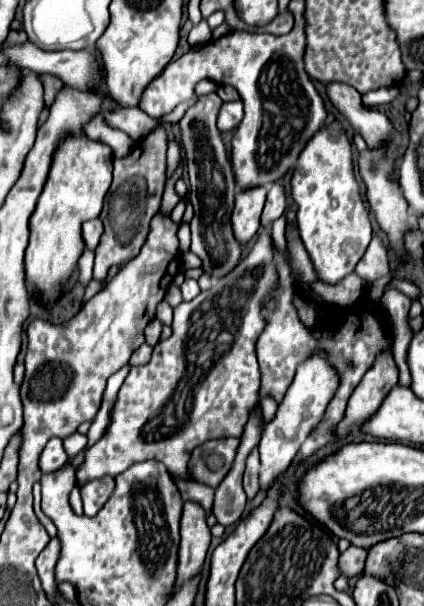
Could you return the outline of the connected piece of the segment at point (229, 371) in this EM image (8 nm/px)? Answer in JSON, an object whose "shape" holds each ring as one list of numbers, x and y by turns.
{"shape":[[268,226,266,230,262,230,262,236,254,244,252,252,242,258,240,264,228,276,218,280,208,292,200,292,194,300,182,302,178,308,174,308,172,336,168,340,160,340,154,346,152,358,146,366,136,366,126,376,118,392,108,430,94,446,84,452,84,462,76,472,78,486,84,486,84,482,98,480,104,476,116,478,132,464,144,460,158,460,170,470,170,474,188,478,186,464,198,444,224,436,238,438,242,434,242,428,248,420,248,410,258,402,260,370,256,362,256,340,264,328,264,314,260,302,264,294,274,288,272,282,276,282,276,270,272,260]]}

